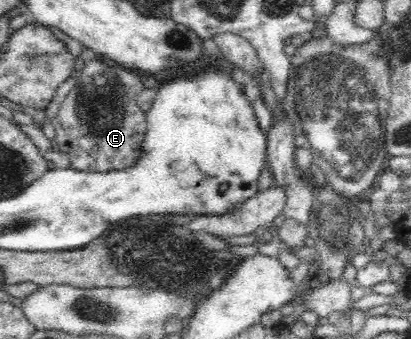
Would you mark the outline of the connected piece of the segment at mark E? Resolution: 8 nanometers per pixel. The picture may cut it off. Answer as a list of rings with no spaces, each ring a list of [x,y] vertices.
[[[106,59],[85,62],[83,69],[75,78],[73,89],[67,96],[54,117],[49,122],[55,128],[57,137],[54,146],[57,151],[66,153],[73,168],[84,172],[110,172],[129,169],[143,156],[143,143],[146,137],[146,113],[137,105],[136,98],[144,89],[138,72],[126,69],[119,64],[110,63]]]

